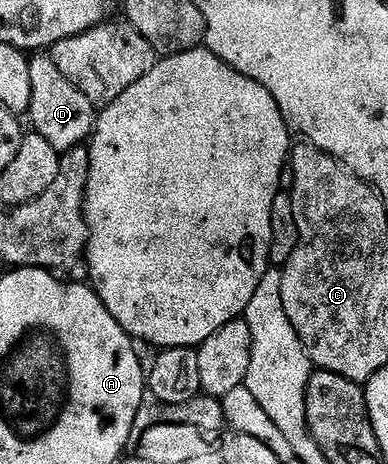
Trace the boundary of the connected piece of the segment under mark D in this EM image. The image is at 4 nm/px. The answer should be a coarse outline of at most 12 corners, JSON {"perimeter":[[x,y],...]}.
{"perimeter":[[50,56],[29,61],[31,129],[55,150],[89,141],[97,107]]}

